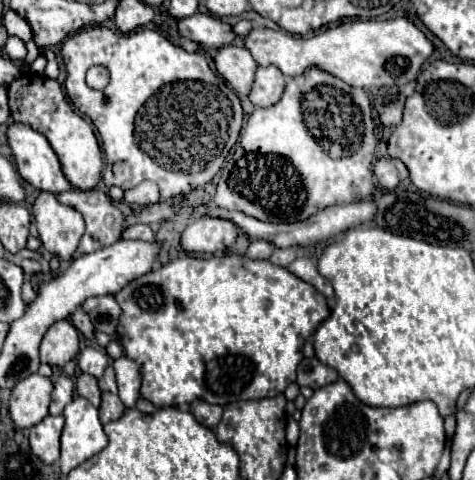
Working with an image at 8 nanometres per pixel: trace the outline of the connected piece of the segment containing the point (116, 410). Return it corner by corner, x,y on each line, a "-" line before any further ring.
105,393
101,395
101,405
99,405
99,419
101,419
101,423
119,419
123,411
125,411
125,405
121,403
121,399
117,395
107,393
107,405
105,405

